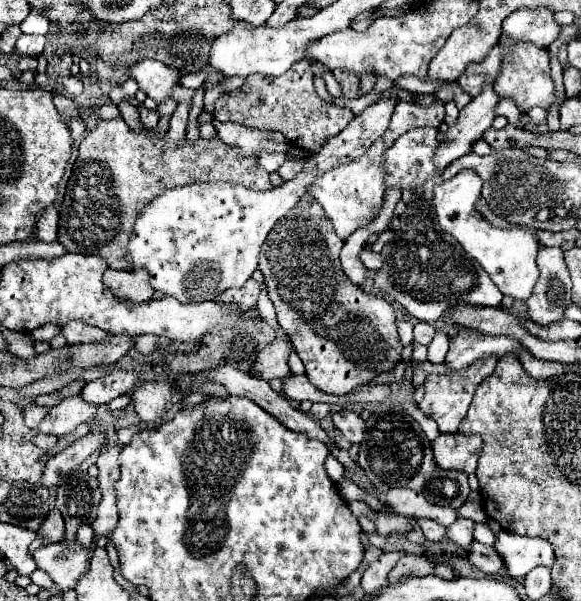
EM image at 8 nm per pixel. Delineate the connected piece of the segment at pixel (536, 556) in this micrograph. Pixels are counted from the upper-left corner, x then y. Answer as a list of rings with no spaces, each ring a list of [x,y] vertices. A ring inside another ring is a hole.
[[[501,531],[493,547],[505,557],[505,569],[511,577],[525,577],[535,567],[551,567],[555,563],[553,547],[541,537],[521,537]]]

